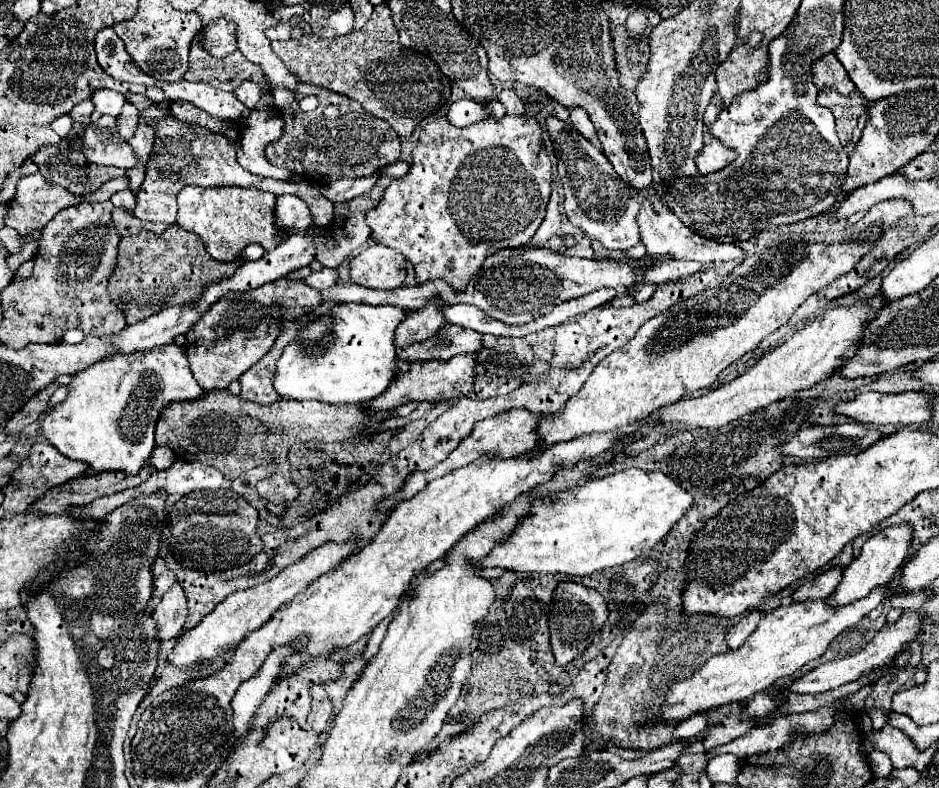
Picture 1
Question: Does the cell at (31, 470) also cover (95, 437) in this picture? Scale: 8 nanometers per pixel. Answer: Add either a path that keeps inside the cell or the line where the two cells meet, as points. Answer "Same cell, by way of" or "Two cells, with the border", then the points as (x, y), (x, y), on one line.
Two cells, with the border (41, 439), (53, 444), (67, 458), (86, 462), (89, 465), (87, 474)

